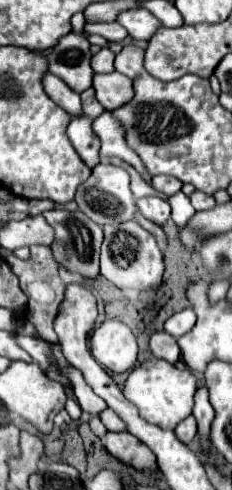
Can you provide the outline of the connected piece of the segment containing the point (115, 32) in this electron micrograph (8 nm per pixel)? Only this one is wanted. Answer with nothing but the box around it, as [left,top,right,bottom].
[85,22,127,42]

